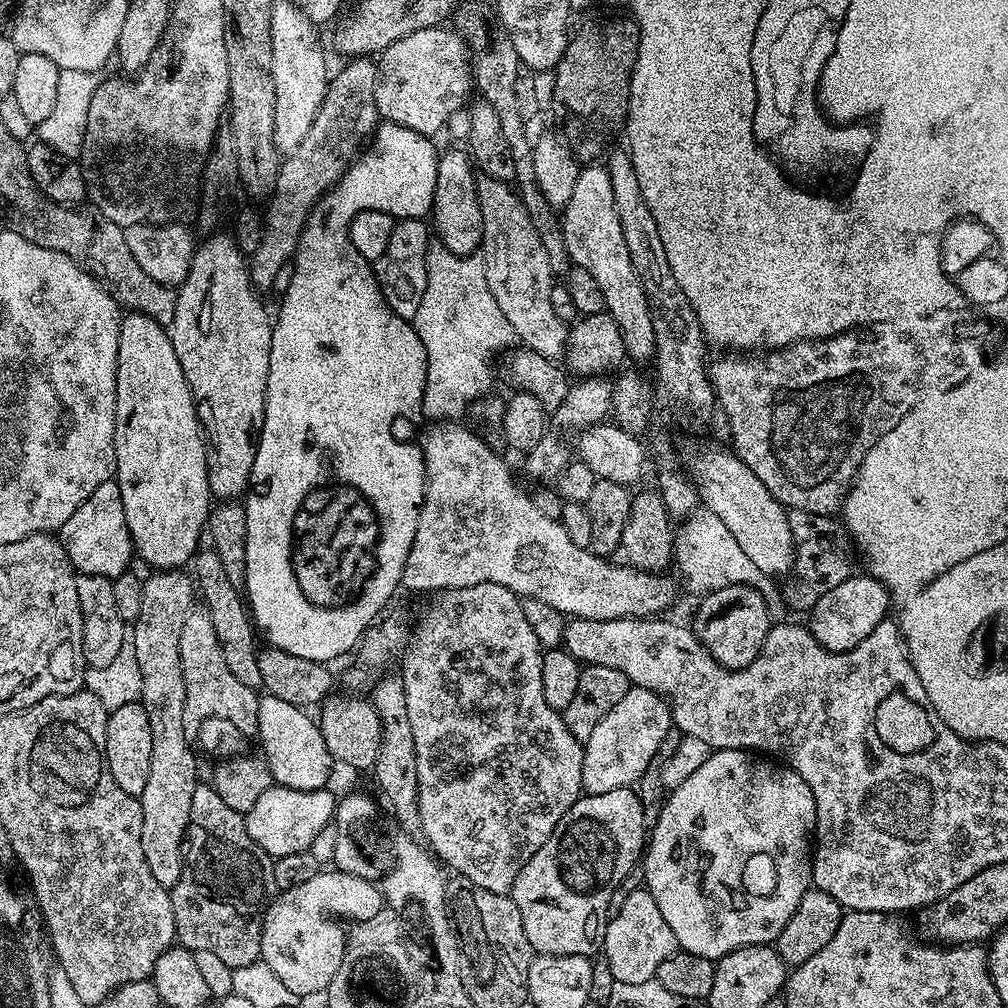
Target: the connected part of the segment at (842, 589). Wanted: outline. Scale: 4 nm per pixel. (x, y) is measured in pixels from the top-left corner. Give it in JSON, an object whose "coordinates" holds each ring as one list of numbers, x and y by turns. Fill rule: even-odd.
{"coordinates":[[853,574,834,590,829,590,818,598,806,620,806,627,826,650,849,652,858,646,889,615,890,593,881,580,871,574]]}

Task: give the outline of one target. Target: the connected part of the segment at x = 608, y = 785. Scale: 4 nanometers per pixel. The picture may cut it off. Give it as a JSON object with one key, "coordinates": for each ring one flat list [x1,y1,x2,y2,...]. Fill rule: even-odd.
{"coordinates":[[629,687,626,698,598,722,594,734,583,741,582,789,587,795,606,794,610,790,632,788,635,780,644,776,652,764,656,751,664,744,668,731,673,731,672,709,657,692]]}

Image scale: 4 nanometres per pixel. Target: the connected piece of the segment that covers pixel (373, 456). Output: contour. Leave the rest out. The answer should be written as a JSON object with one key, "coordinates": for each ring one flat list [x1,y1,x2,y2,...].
{"coordinates":[[381,123,376,131,372,133,367,141,366,147,353,160,352,165,344,171,344,176,338,181,334,187,329,188,327,192,321,196,320,201,313,206,312,212,308,216,306,226,300,235,300,241,296,247,296,255,292,257,290,263,294,270,294,278,290,278,290,290,286,290,286,294,279,301,280,313,275,313,274,323,272,325,272,345,270,346,270,374,268,375,268,385,266,386,266,410,264,411,264,425,260,431,260,439,256,446,256,457,254,458,254,466,252,473,248,479,248,491,246,499,243,501,243,508,246,516,246,562,245,562,245,582,243,591,246,593,247,603,250,605,250,615,253,625,262,633,269,645,273,648,280,648,286,654,294,654,298,658,306,658,307,660,319,660,321,662,333,662,339,656,344,656,353,651,364,639,364,633,369,628,377,623,380,611,387,606,392,600,392,595,396,592,396,587,401,587,404,578,404,567,406,566,406,558,410,554,410,546,414,542,414,534,418,530,418,518,420,511,424,505,424,450,419,443,407,444,404,440,399,440,392,433,392,427,396,424,396,419,401,416,404,420,421,419,424,416,424,407,422,406,422,398,426,390,426,346,422,346,422,338,418,338,418,334,412,329,411,323,402,319,398,314,394,314,394,310,390,310,390,306,386,302,386,298,382,298,382,290,376,281,376,273,373,265,366,259,362,258,362,254,358,254,358,250,354,250,354,246,350,242,350,222,362,210,382,210,386,214,397,218,424,218,431,213,432,203,434,202,434,186,438,178,438,148,432,145,433,141,427,136,420,136,414,130,408,129,406,126]]}

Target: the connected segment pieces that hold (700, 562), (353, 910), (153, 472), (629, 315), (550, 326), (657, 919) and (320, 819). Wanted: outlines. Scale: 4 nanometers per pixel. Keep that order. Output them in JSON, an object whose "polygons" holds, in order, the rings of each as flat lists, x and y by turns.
{"polygons":[[[697,510,683,521,684,524,674,532,674,564,680,567,684,580,699,594,722,590,726,586,750,586,762,594,766,602,768,616,773,622,784,622,789,619,790,609,785,603,781,589,776,589,777,581,771,576,762,574,758,566,738,546,738,538,726,530,722,518,713,512]],[[322,870,314,878,310,878,310,882,302,882,302,886,280,892,269,903,260,925,260,960,298,997,306,998,315,992,323,993,330,986,334,974,338,974,338,966,342,966,346,939,345,929,340,929,328,916,341,916,347,922,359,922,374,918,374,914,381,912,384,907,381,889,373,881,345,872]],[[128,312,120,322,114,454,114,479,118,490,122,490,122,510,126,510,126,526,132,535,135,555,139,559,141,556,152,570,183,569,183,564,187,560,189,563,201,547,200,532,202,536,214,500,208,488,206,437,196,416,196,400,186,382,186,374,182,374,182,362,178,362,178,354,174,354,169,329,154,318,137,312]],[[596,162,581,167,574,194,570,194,570,202,562,209,562,227,571,263,586,270,602,289,602,298,606,298,604,311,614,318,614,322,618,322,625,353,631,359,633,356,636,360,651,361,656,354,654,322,646,290,634,270,634,262,630,262,630,250,624,248,626,238,622,222,618,222,614,189,606,167]],[[481,175,477,179,476,189,482,210,480,242,490,294,494,294,494,302,498,302,506,322,514,326,516,339,525,349,559,361,568,347,569,325,554,314,554,305,550,303,554,275,539,232,531,222,530,214,526,214,526,206,520,201,519,191,515,187,503,180]],[[639,886,611,913,608,925,604,927,602,959,610,962,610,974,614,974,617,984,637,984,656,979,658,966,666,962,678,950,674,930,662,918,658,902,647,890]],[[273,786,261,794,258,802,250,806,244,816,244,825,254,842,270,857,307,852,310,842,322,831,322,826,333,823,337,797,323,787,314,790,298,790]]]}

